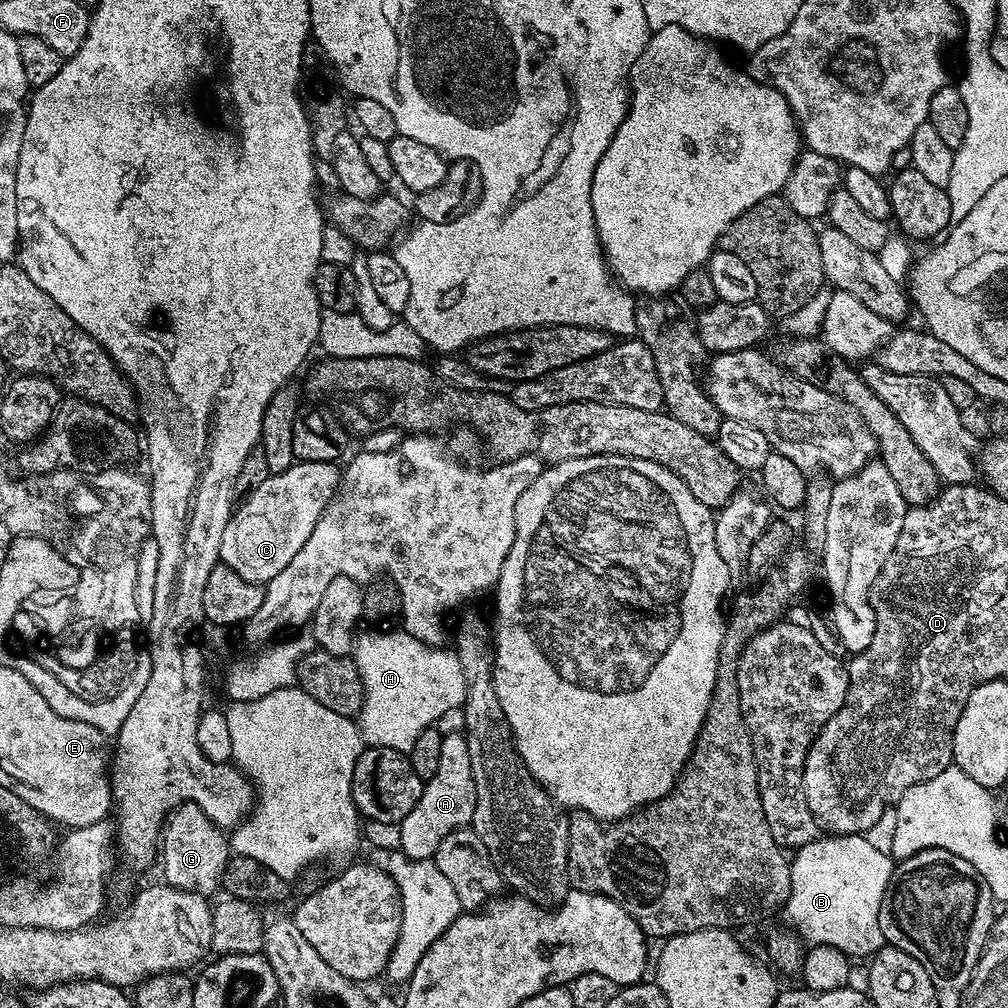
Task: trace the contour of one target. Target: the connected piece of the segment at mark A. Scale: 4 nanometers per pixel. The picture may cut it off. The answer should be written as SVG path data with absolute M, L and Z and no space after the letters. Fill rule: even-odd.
M445 735L442 742L442 754L438 758L438 774L425 783L422 798L404 820L399 821L400 847L409 860L432 860L436 855L438 846L444 838L459 828L471 825L476 809L476 787L474 786L474 770L470 770L470 746L463 735Z

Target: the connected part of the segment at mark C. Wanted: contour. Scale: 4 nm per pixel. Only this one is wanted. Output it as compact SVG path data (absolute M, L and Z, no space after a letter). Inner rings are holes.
M294 462L284 472L265 475L260 485L247 493L244 505L237 507L234 514L226 522L226 530L222 530L222 546L220 547L220 563L225 564L238 578L250 584L267 586L286 566L290 566L290 558L306 546L306 538L318 526L322 514L332 503L342 488L342 472L335 463L326 462Z

